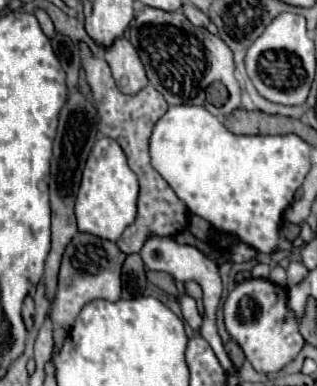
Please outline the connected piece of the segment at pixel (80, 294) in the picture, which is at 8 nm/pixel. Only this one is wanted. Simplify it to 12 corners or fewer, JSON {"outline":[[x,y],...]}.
{"outline":[[76,234],[62,258],[52,322],[68,332],[84,304],[120,298],[126,254]]}

